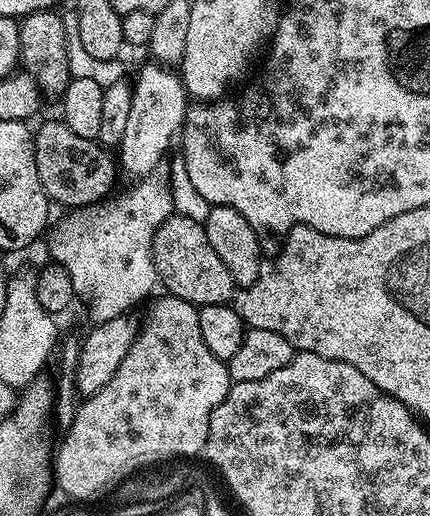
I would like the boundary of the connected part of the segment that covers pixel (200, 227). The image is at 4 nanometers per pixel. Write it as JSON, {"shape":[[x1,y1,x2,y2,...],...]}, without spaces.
{"shape":[[169,215,153,238,153,260,158,276,169,286,166,287,168,294,176,299,187,301,198,309,232,300,235,292,233,278,231,273,227,273,227,265,219,261,219,253,211,249,204,223,191,221,191,217,186,215]]}

